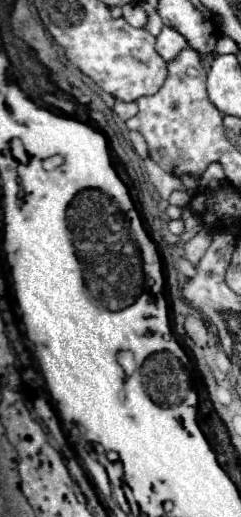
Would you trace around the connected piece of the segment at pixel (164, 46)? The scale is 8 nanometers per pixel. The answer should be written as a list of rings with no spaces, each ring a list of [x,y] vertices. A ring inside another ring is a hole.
[[[163,26],[161,34],[157,36],[157,44],[155,50],[161,54],[163,60],[173,58],[173,54],[177,54],[177,50],[181,50],[181,46],[187,46],[185,38],[171,26]]]

